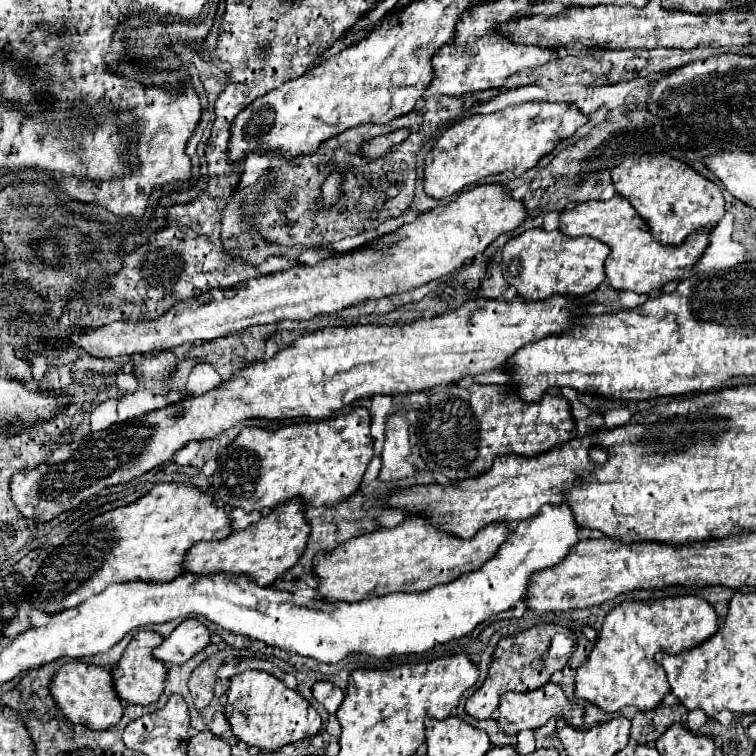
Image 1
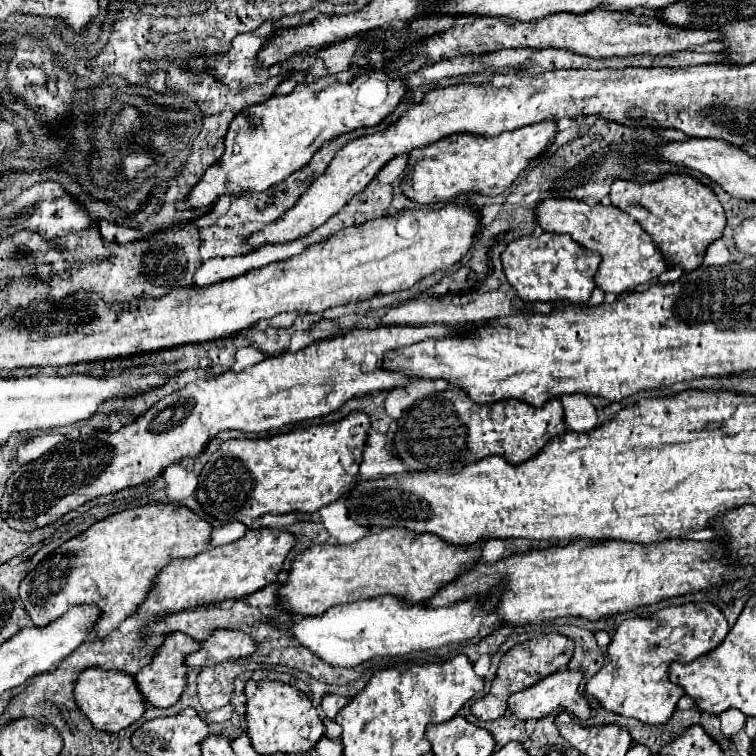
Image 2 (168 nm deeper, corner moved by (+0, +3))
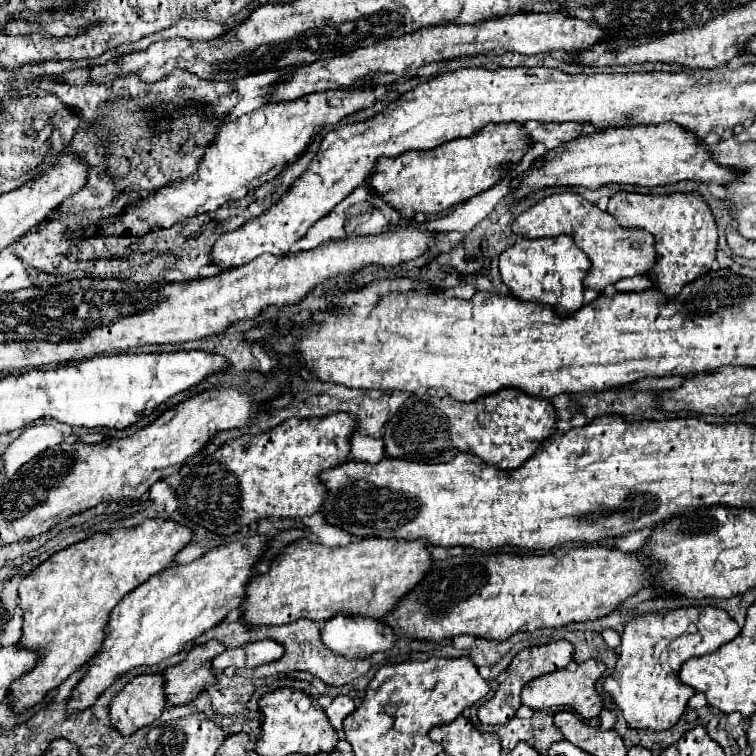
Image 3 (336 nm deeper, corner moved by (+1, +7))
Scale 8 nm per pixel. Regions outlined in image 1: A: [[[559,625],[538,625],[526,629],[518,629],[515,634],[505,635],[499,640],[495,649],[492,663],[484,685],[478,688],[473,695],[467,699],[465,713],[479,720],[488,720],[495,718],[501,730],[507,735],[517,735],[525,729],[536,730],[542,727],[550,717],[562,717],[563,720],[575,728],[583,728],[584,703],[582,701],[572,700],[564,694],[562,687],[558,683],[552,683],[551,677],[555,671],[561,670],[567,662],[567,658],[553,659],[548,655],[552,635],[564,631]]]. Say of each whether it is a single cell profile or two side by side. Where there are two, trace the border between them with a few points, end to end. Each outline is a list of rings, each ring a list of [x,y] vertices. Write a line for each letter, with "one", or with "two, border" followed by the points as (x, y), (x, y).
A: two, border (549, 682), (533, 690), (509, 691), (502, 694), (498, 699), (495, 717)

